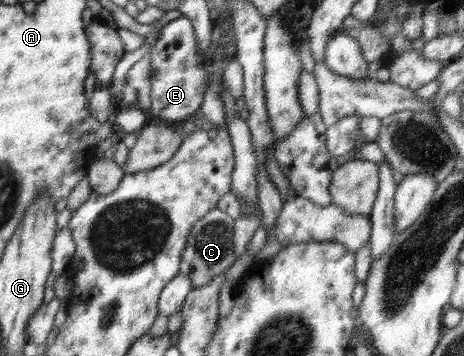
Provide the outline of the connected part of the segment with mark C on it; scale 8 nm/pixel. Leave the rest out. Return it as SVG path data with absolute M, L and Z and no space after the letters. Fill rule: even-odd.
M220 209L208 211L201 219L190 228L190 234L186 238L186 247L182 252L179 265L179 274L192 280L192 287L198 288L212 282L216 276L224 270L228 271L236 261L234 259L234 223L235 220Z

